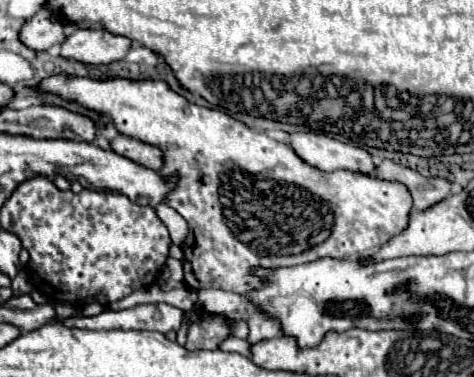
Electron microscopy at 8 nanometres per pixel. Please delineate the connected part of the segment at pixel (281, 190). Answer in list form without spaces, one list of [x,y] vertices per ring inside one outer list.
[[[59,73],[43,79],[37,85],[37,91],[49,91],[65,101],[75,101],[81,107],[107,117],[121,135],[161,149],[163,167],[159,173],[163,177],[179,173],[179,183],[167,195],[167,205],[189,223],[189,235],[183,243],[183,267],[185,283],[189,271],[193,271],[193,277],[197,279],[197,283],[187,283],[191,289],[211,287],[247,293],[261,285],[261,281],[249,273],[251,267],[293,267],[321,257],[371,255],[407,227],[413,199],[403,183],[353,171],[325,173],[315,169],[307,165],[291,145],[253,131],[225,111],[189,103],[165,81],[133,81],[125,77],[91,79]]]

